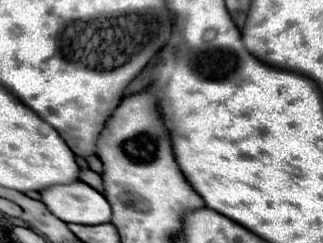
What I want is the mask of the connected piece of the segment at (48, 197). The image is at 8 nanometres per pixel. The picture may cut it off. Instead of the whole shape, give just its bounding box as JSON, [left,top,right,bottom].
[41,181,111,225]

